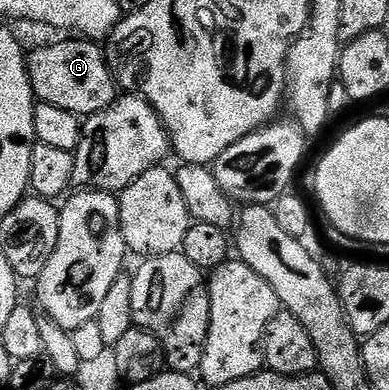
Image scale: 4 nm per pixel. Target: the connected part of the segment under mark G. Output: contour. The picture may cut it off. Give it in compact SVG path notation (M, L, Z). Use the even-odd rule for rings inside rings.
M75 40L79 42L55 42L52 46L39 46L27 54L27 75L31 77L31 87L36 99L45 104L54 104L57 108L65 108L65 112L73 112L80 116L90 116L107 110L115 102L117 87L115 75L107 63L104 47L95 40Z

